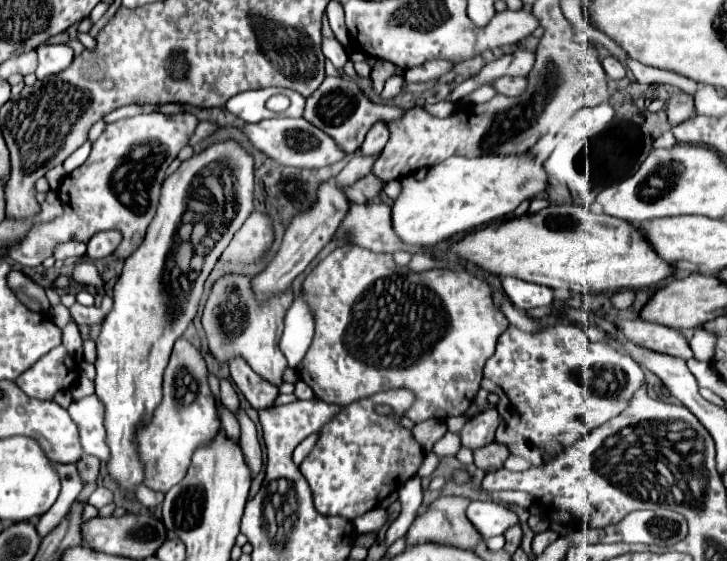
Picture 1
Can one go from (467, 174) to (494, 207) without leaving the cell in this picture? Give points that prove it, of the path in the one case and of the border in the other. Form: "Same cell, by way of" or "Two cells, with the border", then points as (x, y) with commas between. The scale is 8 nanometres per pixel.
Same cell, by way of (476, 197)

